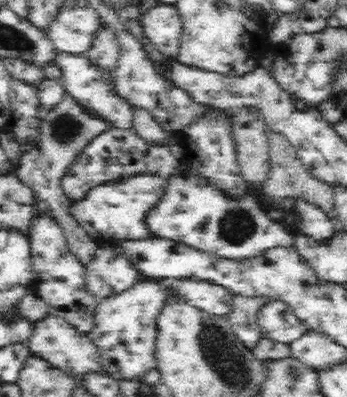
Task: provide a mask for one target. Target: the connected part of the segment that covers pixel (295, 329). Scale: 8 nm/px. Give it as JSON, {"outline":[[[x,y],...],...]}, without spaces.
{"outline":[[[273,299],[263,305],[257,314],[257,322],[262,336],[285,344],[299,338],[308,330],[299,315],[289,307],[289,303],[281,299]]]}

